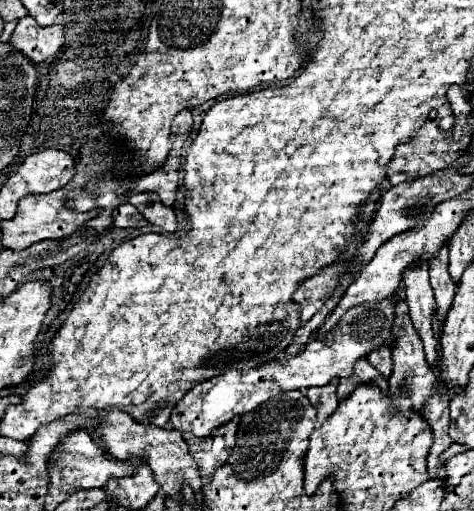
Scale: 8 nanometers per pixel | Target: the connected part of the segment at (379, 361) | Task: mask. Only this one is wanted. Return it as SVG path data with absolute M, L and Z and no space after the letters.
M378 348L368 356L368 362L384 376L388 378L392 374L392 352L384 352L384 348Z

